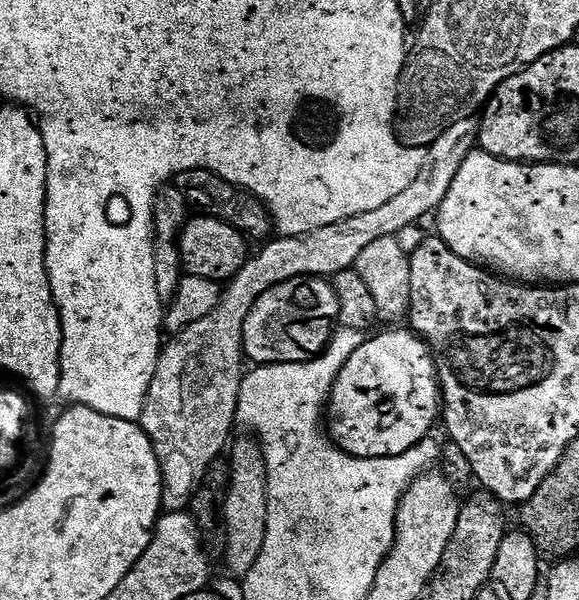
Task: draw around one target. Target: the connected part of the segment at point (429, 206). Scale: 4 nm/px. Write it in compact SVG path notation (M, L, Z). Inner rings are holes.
M473 118L456 120L426 151L415 182L411 182L407 190L395 194L391 202L383 202L383 206L375 210L360 212L355 214L355 218L343 218L343 222L335 222L307 234L278 235L277 240L270 239L270 244L258 252L256 249L243 270L239 270L239 274L224 285L219 306L215 306L207 318L191 322L187 330L176 333L173 341L162 347L139 423L147 438L151 438L155 458L159 458L163 478L161 507L165 512L183 512L192 505L201 480L226 451L234 435L243 375L243 326L247 322L247 314L251 314L251 306L255 306L267 290L283 282L291 282L291 278L332 278L340 271L352 269L359 254L363 254L371 242L396 236L399 230L416 224L423 214L436 212L443 198L447 198L447 190L451 190L455 174L459 174L459 166L463 166L469 153L474 151L478 127L478 121Z

